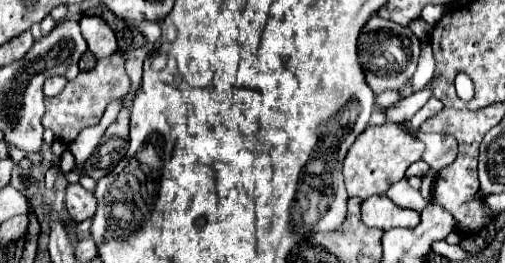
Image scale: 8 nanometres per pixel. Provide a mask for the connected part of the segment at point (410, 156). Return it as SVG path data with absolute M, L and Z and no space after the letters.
M385 123L377 127L367 127L357 141L351 145L345 161L343 161L343 177L349 197L367 199L371 195L387 193L387 189L405 177L405 171L411 163L419 161L425 145L411 137L411 133L395 123Z

